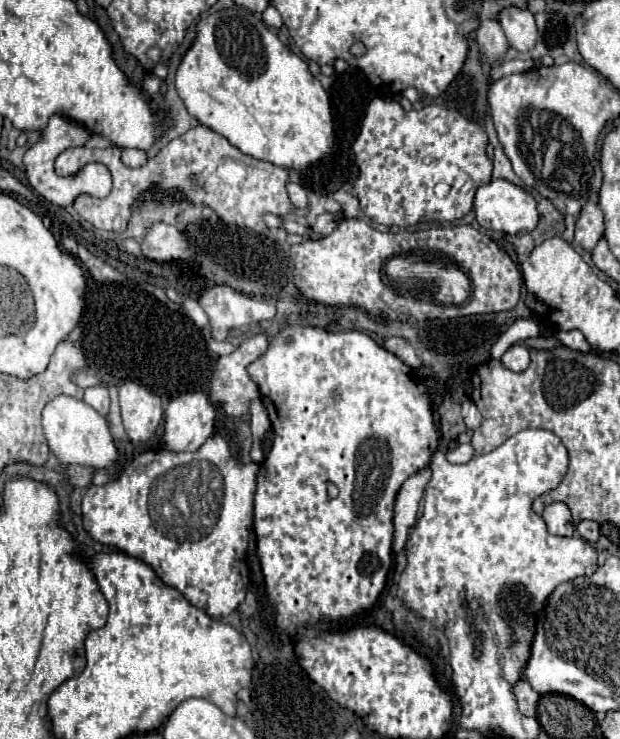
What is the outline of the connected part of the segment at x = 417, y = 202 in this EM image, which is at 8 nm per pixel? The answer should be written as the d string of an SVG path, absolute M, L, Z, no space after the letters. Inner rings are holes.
M373 98L363 118L361 132L353 144L355 162L361 170L361 176L355 182L355 190L359 194L357 198L363 214L377 224L399 228L413 226L417 222L453 222L463 218L473 210L476 190L491 180L493 162L487 158L487 144L489 136L483 126L465 118L453 108L431 103L421 110L405 112L394 99Z

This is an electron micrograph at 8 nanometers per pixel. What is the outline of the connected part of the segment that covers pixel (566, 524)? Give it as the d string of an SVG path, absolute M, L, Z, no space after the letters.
M557 502L557 504L549 504L543 512L543 520L549 528L551 534L557 534L557 536L573 536L575 528L573 528L573 522L571 522L571 512L565 504Z

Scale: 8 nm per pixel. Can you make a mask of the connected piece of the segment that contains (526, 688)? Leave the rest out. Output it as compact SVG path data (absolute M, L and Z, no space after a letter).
M517 680L517 684L513 686L513 694L515 694L515 700L517 700L517 706L519 706L519 712L523 716L535 716L537 714L537 700L539 700L539 694L529 686L527 680Z

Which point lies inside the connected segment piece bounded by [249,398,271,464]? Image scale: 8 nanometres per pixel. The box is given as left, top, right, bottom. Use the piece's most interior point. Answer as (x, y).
(258, 422)

